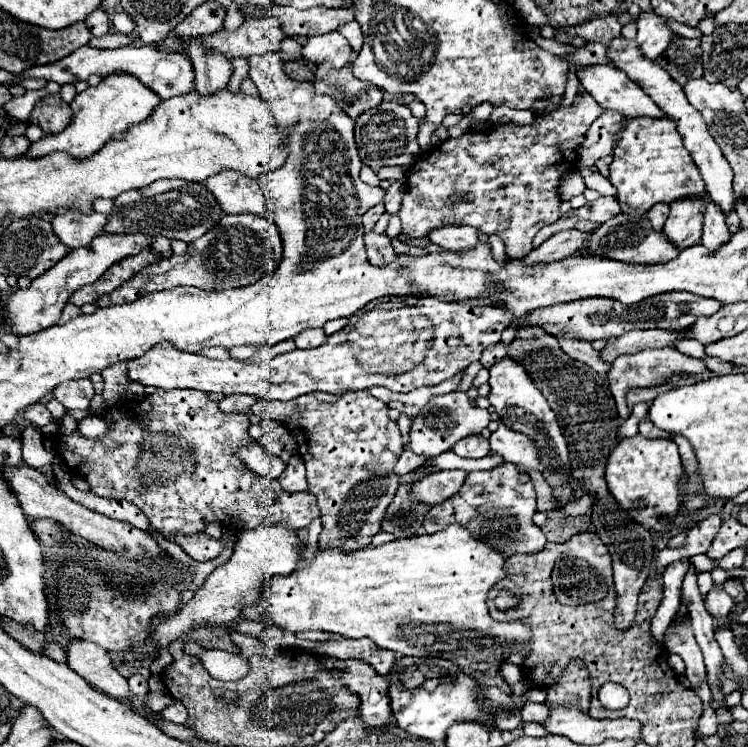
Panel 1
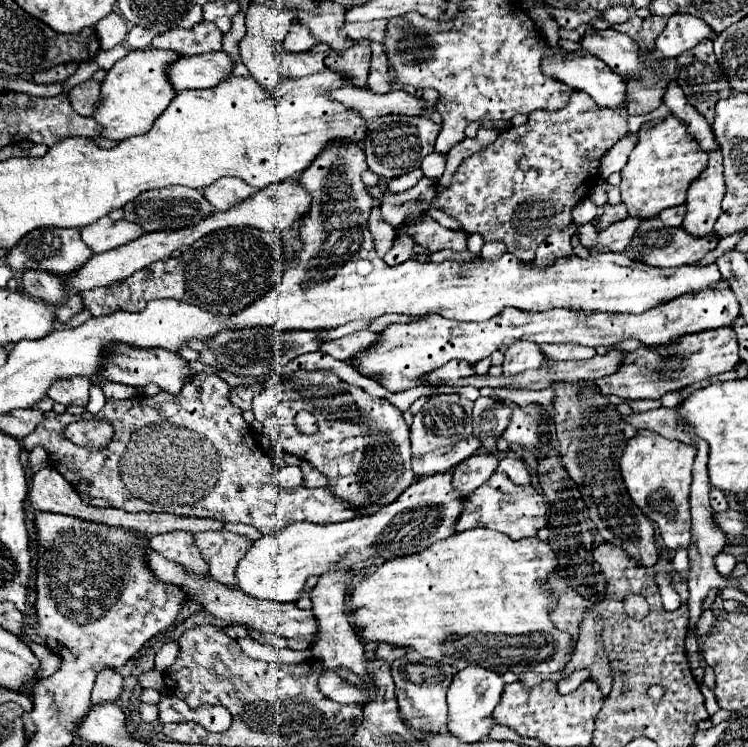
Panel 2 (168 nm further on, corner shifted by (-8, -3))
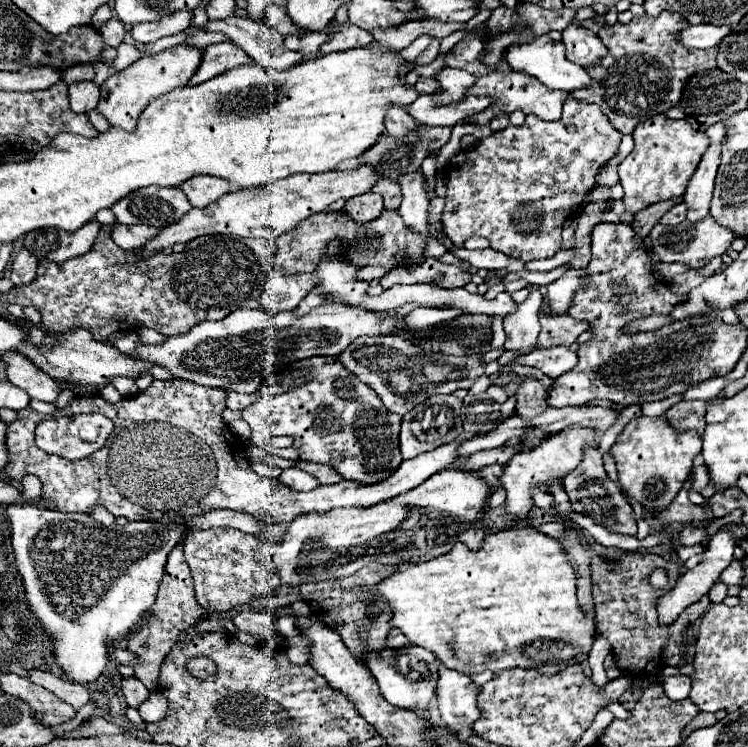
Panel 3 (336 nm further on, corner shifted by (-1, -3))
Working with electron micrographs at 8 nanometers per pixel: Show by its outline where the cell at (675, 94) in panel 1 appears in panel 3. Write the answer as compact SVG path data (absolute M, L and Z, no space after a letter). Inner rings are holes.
M571 21L563 29L563 43L567 47L567 59L581 67L591 65L595 59L601 59L601 55L605 55L605 45L601 39L593 31L581 27L579 21Z

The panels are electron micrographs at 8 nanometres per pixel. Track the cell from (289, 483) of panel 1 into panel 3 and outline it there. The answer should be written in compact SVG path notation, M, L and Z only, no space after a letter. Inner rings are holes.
M299 461L297 463L299 469L311 473L313 477L317 477L323 485L331 485L331 483L339 483L343 481L343 477L331 467L331 465L323 465L323 463L313 463L313 461Z

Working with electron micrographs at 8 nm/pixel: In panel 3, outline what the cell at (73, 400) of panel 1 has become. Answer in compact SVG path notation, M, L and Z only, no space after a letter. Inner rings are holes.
M7 351L5 355L1 355L1 361L7 365L7 381L25 389L31 399L53 403L61 393L61 389L57 389L57 381L29 363L29 359L25 359L21 353Z

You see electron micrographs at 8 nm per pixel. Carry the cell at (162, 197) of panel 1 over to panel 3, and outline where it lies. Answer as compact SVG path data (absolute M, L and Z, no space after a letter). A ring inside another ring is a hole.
M149 185L129 193L111 209L117 223L153 225L161 229L177 223L191 209L191 203L179 187Z

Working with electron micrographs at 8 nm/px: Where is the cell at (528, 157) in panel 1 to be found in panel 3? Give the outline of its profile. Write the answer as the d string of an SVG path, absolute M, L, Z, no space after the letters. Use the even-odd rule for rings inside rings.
M569 97L565 103L563 103L563 115L561 119L557 121L543 121L539 119L537 115L527 115L525 123L521 127L515 127L515 125L509 125L507 129L503 131L497 131L497 133L491 133L489 137L481 139L477 143L477 151L475 151L475 163L471 165L469 161L463 161L463 169L451 169L449 173L449 181L447 181L447 197L445 197L445 211L443 211L443 233L453 241L455 247L463 247L463 243L473 237L473 235L481 235L485 239L489 239L491 247L509 255L509 257L517 257L521 261L533 261L533 259L547 259L547 257L553 257L559 249L561 249L561 229L563 229L563 223L565 219L575 213L579 209L579 205L583 203L585 195L593 189L595 185L595 177L599 173L599 169L611 159L617 155L619 151L619 143L621 143L621 133L617 129L613 129L609 123L607 123L607 117L601 113L601 109L597 109L597 105L583 105L583 103L577 103L573 97Z

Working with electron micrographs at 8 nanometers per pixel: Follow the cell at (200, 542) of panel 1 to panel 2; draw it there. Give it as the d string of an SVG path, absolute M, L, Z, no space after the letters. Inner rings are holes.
M170 531L148 537L148 545L162 553L166 559L172 559L180 565L184 565L188 571L194 571L198 575L206 575L208 561L196 547L194 533L190 531Z

